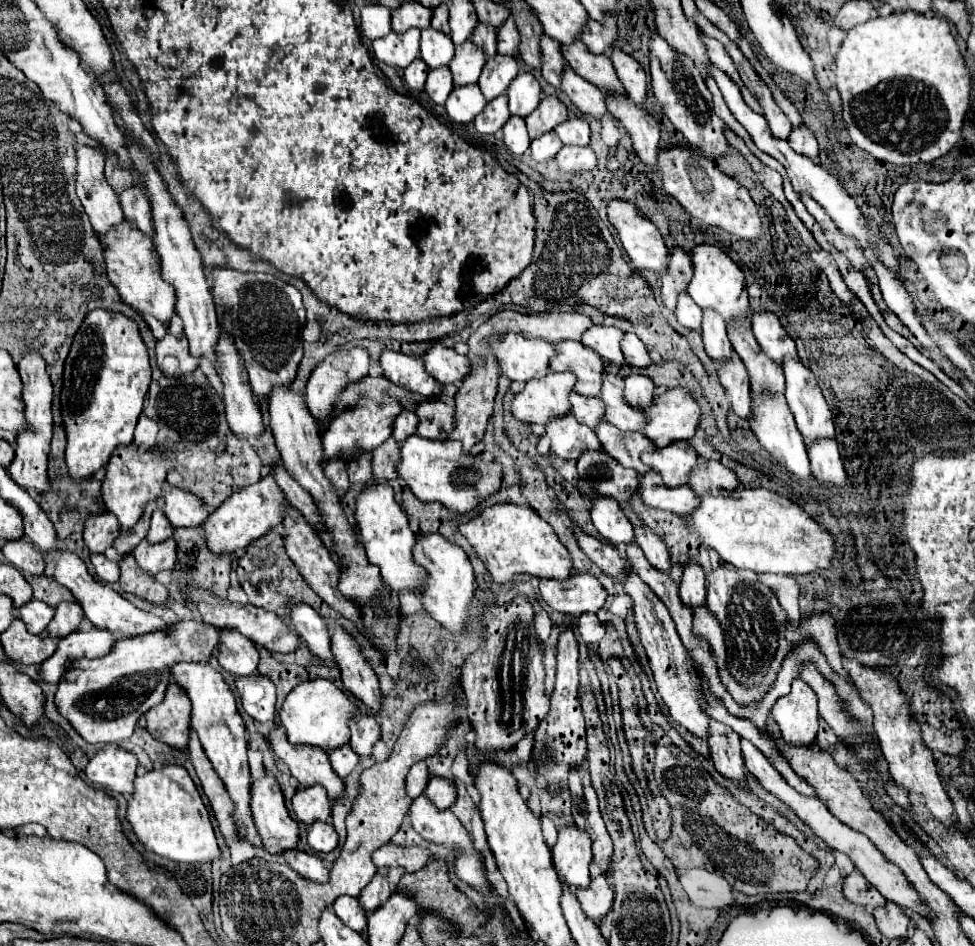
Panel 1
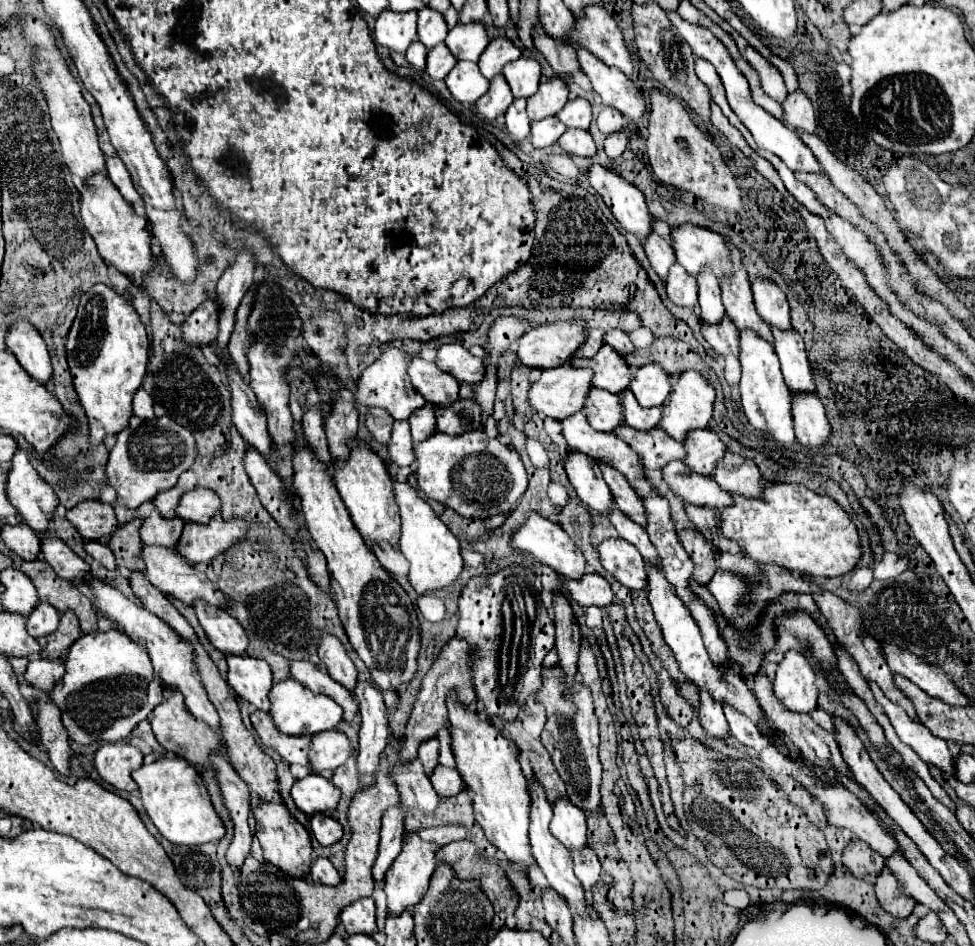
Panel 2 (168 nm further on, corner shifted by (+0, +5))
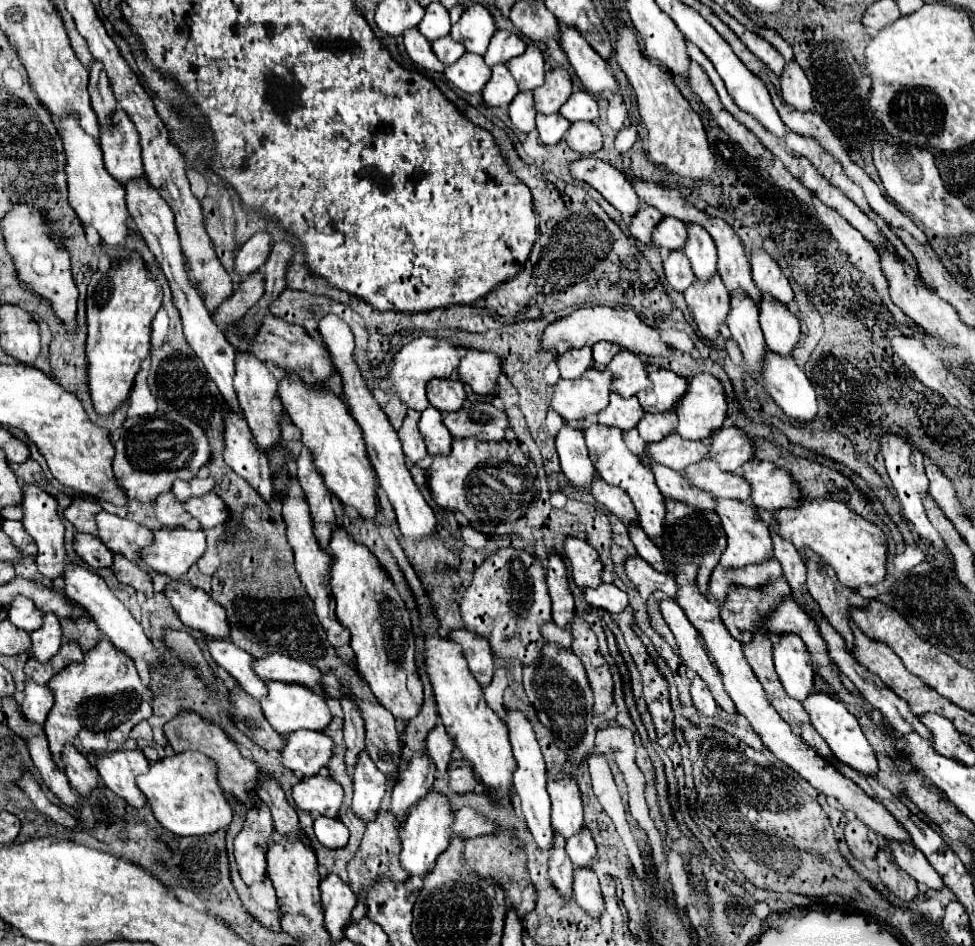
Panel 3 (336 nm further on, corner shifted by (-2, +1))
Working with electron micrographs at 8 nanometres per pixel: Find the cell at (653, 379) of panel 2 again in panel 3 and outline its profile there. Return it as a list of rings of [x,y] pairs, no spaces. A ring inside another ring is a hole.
[[[664,368],[654,370],[648,374],[652,386],[640,390],[638,402],[644,408],[644,412],[666,412],[676,406],[676,400],[684,396],[688,384],[682,376],[676,376],[674,372],[668,372]]]

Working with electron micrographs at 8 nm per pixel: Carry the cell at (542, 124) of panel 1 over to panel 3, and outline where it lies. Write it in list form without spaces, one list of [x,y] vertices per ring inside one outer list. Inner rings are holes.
[[[564,68],[550,70],[540,88],[534,90],[536,112],[556,114],[572,94],[572,80]]]

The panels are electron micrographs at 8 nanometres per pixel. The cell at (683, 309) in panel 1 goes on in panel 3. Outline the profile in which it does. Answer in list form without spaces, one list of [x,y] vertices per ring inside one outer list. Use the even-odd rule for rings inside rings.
[[[670,252],[670,256],[664,260],[664,274],[676,292],[684,292],[696,282],[696,276],[692,276],[690,260],[684,252]]]

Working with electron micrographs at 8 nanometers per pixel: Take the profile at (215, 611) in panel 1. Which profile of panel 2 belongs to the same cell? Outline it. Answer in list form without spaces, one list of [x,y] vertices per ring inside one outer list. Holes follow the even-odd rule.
[[[146,546],[140,552],[140,558],[144,560],[146,568],[148,568],[148,580],[150,584],[154,584],[160,592],[174,596],[178,600],[182,600],[184,604],[192,606],[196,600],[204,600],[208,604],[214,604],[218,608],[228,608],[228,600],[226,598],[218,598],[216,596],[216,588],[212,586],[212,582],[208,580],[208,576],[196,568],[192,568],[190,564],[186,564],[186,560],[172,548],[162,548],[162,546]]]

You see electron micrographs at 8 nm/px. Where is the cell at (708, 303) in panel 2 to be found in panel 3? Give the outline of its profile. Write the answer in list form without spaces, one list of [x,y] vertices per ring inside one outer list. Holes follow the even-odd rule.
[[[690,224],[688,232],[690,238],[688,238],[688,248],[684,252],[692,262],[692,270],[698,282],[710,282],[718,274],[716,246],[712,238],[704,232],[704,228],[696,228],[696,224]]]

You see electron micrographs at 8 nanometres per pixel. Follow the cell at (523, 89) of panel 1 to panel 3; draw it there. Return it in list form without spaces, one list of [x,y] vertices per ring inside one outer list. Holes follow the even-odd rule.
[[[530,44],[526,52],[518,58],[512,58],[508,62],[508,70],[512,72],[518,88],[524,90],[534,90],[544,84],[544,56],[542,50]]]

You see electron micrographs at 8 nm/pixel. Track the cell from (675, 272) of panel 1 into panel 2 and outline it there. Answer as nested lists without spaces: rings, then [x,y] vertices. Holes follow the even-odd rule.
[[[652,220],[650,236],[644,240],[644,252],[662,280],[666,280],[666,274],[670,266],[676,262],[674,250],[672,250],[672,238],[670,238],[670,226],[664,220]]]

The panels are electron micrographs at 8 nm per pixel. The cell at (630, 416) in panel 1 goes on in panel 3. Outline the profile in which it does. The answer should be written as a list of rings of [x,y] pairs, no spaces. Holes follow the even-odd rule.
[[[658,412],[658,414],[644,414],[638,422],[638,432],[644,442],[656,442],[668,436],[676,428],[676,414],[674,412]]]

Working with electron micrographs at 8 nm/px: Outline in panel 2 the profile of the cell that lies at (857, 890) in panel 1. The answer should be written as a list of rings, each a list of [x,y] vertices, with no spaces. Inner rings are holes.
[[[850,840],[842,854],[844,866],[856,876],[874,880],[878,872],[884,868],[884,856],[874,852],[868,844],[862,844],[862,840]]]

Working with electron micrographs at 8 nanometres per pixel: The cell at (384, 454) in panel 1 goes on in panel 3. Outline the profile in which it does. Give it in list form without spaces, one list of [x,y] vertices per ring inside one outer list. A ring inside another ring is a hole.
[[[408,412],[402,428],[398,430],[404,454],[412,464],[418,464],[428,454],[426,448],[424,448],[424,440],[418,432],[418,420],[420,420],[420,412]]]

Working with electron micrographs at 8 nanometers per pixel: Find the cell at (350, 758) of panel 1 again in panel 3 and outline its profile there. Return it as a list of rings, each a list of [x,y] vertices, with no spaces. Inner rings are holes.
[[[292,732],[292,736],[286,736],[284,752],[280,752],[280,762],[296,772],[302,772],[306,778],[316,776],[332,758],[334,754],[334,742],[324,732]]]

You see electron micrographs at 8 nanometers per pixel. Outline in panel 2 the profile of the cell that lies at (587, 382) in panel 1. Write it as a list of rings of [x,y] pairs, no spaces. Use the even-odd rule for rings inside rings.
[[[602,346],[592,360],[586,360],[586,358],[572,360],[572,366],[576,366],[576,368],[592,366],[592,370],[594,370],[592,384],[598,388],[604,388],[612,394],[626,390],[630,380],[634,378],[634,370],[626,364],[622,354],[618,354],[610,346]]]

